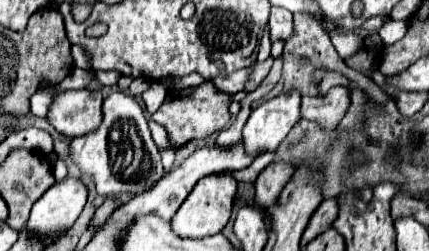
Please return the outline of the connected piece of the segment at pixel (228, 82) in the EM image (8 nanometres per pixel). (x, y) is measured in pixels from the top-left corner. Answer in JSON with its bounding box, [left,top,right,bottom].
[212,63,256,93]

